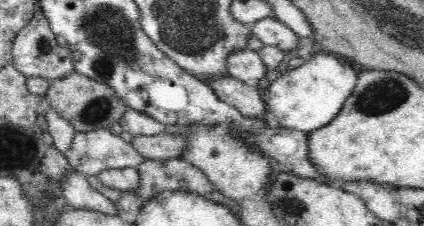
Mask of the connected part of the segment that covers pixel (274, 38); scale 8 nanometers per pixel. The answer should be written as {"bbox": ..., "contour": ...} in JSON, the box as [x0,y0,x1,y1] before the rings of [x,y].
{"bbox":[252,17,299,53],"contour":[[[274,17],[263,18],[252,24],[252,33],[262,41],[263,45],[277,46],[283,53],[297,48],[299,37],[286,24]]]}

